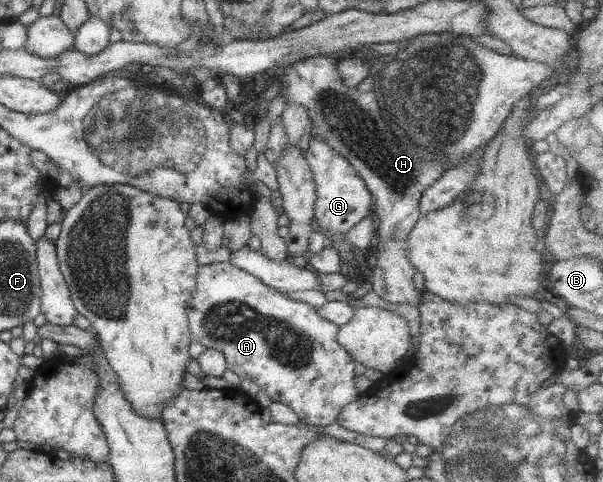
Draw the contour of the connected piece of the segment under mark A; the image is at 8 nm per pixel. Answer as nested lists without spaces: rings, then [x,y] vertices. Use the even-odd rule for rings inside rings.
[[[226,261],[199,265],[196,282],[196,292],[187,306],[192,342],[220,350],[226,358],[227,369],[242,380],[248,378],[258,384],[273,402],[292,408],[299,421],[320,427],[332,425],[342,408],[362,395],[353,383],[355,361],[337,340],[340,326],[323,319],[314,306],[292,300]]]

